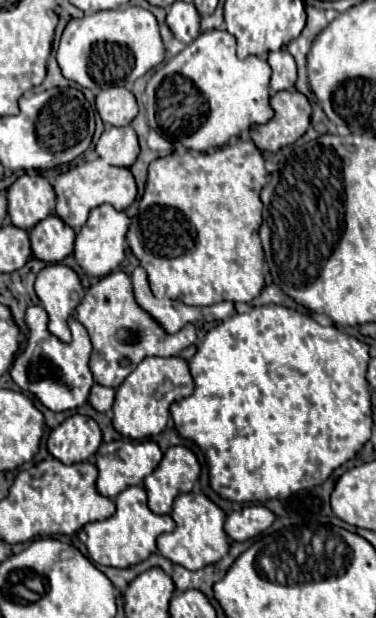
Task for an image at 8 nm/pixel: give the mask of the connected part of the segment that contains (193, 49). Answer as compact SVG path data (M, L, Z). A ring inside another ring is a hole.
M208 30L208 32L202 32L192 44L188 44L180 54L176 54L168 64L164 64L162 68L158 68L152 78L148 80L148 86L146 86L146 94L150 96L150 104L154 104L154 114L156 114L156 120L158 120L158 130L160 134L166 138L166 140L172 140L172 142L180 142L182 146L186 146L188 150L196 150L196 152L206 152L210 148L216 148L216 146L222 146L222 144L228 144L230 138L236 138L240 136L242 130L248 130L252 124L264 124L268 122L272 116L274 116L274 110L270 108L268 104L268 98L270 98L270 66L266 60L260 60L258 56L248 56L244 60L240 60L236 56L236 38L226 32L226 30Z

